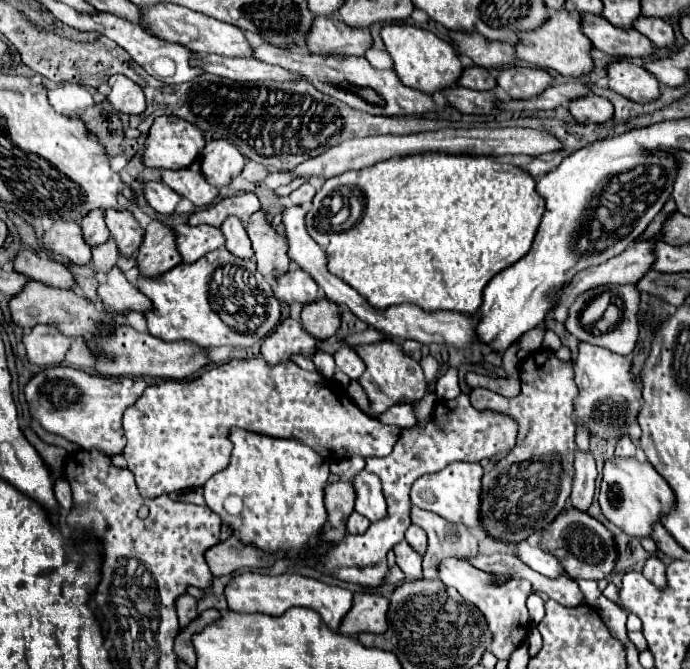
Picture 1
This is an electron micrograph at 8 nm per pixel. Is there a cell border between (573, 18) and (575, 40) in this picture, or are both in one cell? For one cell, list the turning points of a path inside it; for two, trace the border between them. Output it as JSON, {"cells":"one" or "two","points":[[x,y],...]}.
{"cells":"one","points":[[568,31]]}

